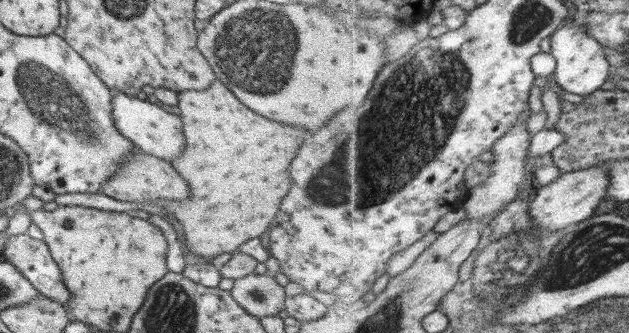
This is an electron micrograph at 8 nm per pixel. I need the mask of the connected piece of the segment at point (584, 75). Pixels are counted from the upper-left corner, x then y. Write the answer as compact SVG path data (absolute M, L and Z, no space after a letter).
M574 18L568 20L551 36L551 44L551 55L556 60L556 68L552 75L556 78L558 87L562 87L563 90L580 97L587 97L598 91L606 80L613 77L613 67L606 60L604 44L600 44L594 36L590 36L582 22Z

